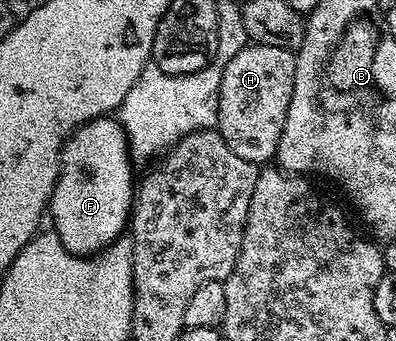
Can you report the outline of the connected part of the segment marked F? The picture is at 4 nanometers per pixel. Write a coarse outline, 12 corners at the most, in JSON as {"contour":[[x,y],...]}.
{"contour":[[119,119],[60,151],[51,227],[75,256],[125,235],[134,161]]}

